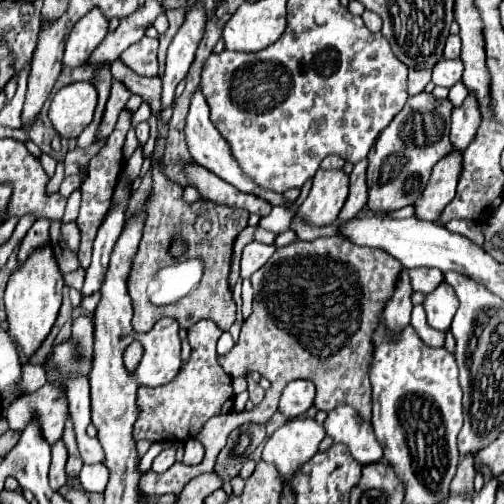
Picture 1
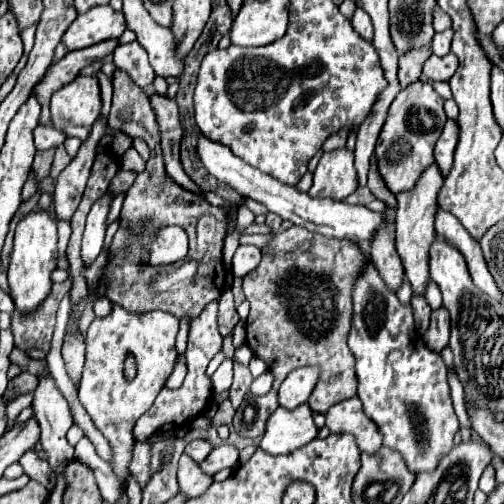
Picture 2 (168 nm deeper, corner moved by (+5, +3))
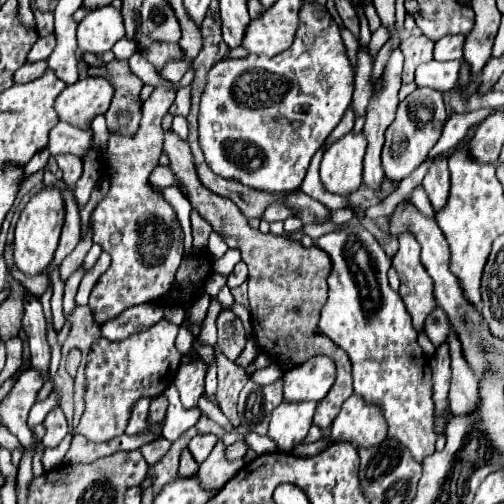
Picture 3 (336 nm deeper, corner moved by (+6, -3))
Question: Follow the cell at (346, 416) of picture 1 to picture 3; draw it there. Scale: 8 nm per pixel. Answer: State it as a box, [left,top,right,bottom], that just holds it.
[330,394,388,446]

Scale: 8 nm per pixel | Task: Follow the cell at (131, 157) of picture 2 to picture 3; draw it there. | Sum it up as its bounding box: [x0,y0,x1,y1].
[160,186,192,255]

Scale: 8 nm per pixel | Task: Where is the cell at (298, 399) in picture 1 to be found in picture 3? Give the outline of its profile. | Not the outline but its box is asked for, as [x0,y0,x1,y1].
[284,356,336,402]

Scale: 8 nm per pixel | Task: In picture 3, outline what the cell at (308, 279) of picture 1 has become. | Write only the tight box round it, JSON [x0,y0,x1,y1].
[164,130,352,430]

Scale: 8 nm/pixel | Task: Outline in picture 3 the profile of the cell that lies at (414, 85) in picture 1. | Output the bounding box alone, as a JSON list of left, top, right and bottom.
[400,34,434,84]

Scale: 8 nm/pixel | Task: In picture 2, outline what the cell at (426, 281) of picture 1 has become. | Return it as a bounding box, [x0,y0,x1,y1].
[425,282,441,310]

